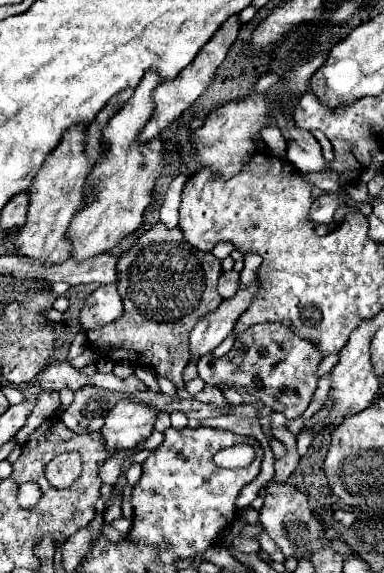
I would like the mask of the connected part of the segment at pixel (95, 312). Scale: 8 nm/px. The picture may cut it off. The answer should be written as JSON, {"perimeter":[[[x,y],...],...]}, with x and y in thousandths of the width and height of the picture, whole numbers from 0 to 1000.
{"perimeter":[[[268,496],[221,524],[211,538],[216,576],[273,569],[320,548],[320,527],[299,496]]]}

